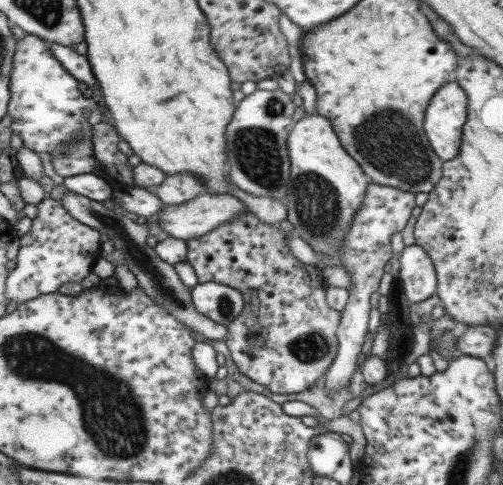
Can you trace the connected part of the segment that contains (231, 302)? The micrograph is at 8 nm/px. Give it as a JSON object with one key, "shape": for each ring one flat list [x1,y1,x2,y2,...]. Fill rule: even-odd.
{"shape":[[215,281,198,282,191,290,191,298,196,312,225,326,244,310,244,298,241,292]]}

